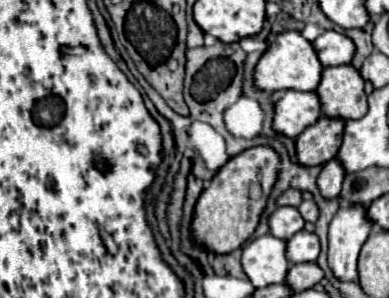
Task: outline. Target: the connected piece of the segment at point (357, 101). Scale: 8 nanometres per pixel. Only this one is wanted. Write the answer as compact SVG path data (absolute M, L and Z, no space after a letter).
M352 65L326 67L322 71L322 83L316 87L322 103L322 113L332 119L360 119L368 111L364 79Z

